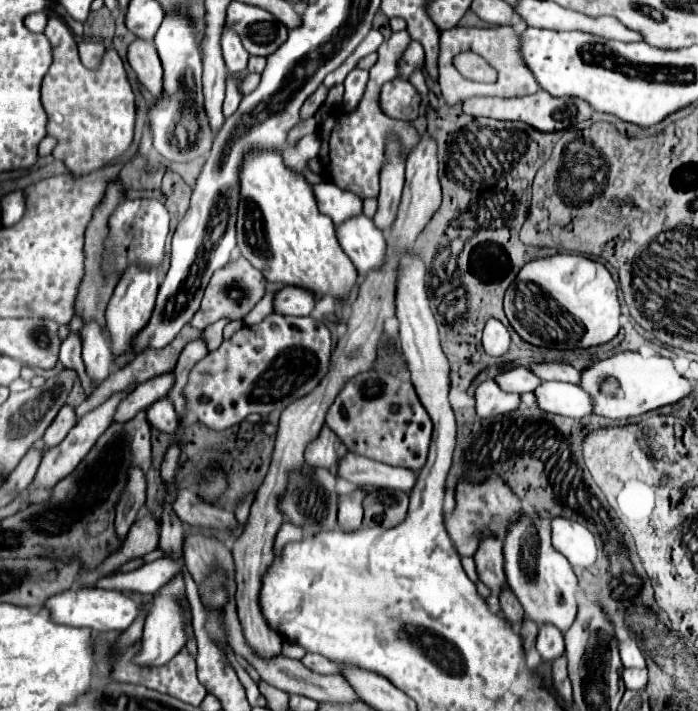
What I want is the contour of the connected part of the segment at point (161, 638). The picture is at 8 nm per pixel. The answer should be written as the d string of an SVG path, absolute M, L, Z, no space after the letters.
M175 575L169 583L165 583L153 599L153 605L149 609L145 631L143 631L143 649L137 655L137 663L141 665L165 665L179 653L179 649L185 645L187 639L187 621L191 621L191 607L185 593L185 579L183 575Z

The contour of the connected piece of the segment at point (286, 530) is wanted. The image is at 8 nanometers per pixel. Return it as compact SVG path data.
M283 523L279 533L277 533L277 539L273 543L273 553L275 557L281 557L281 549L287 545L287 543L293 543L293 541L301 541L303 539L303 529L297 529L295 525L291 523Z

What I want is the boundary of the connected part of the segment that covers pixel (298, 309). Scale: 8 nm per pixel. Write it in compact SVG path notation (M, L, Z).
M279 287L273 293L273 311L281 315L309 315L315 307L315 297L301 287Z

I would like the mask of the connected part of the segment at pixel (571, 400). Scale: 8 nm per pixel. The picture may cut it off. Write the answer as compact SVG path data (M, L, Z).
M545 381L533 393L541 411L573 419L591 415L591 397L575 383Z

